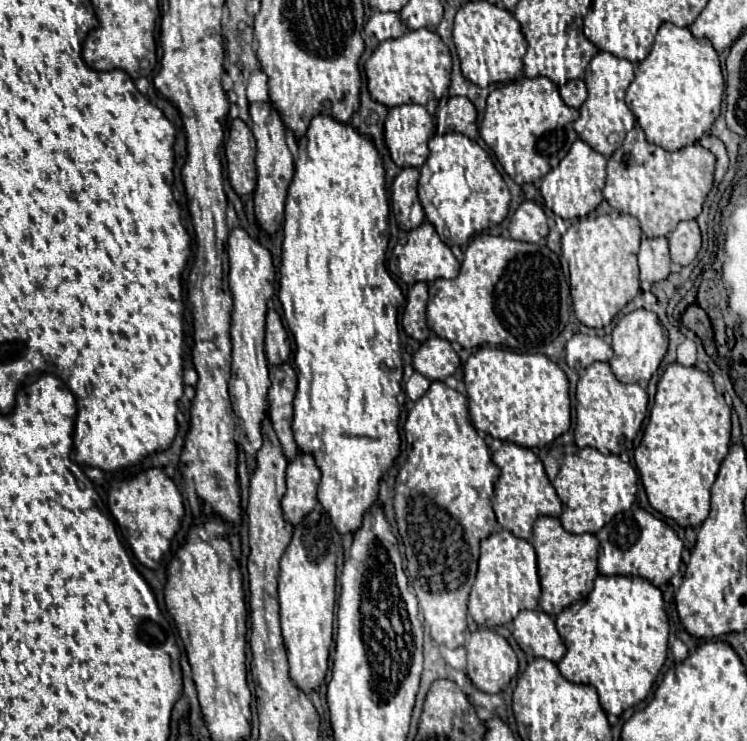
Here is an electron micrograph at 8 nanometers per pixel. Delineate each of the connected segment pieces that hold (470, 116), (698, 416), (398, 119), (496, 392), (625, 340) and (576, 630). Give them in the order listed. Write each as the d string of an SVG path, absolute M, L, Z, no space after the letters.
M452 96L436 114L437 133L465 133L468 124L476 122L477 111L474 104L464 96Z
M678 362L670 364L660 382L654 400L654 408L650 412L650 420L644 428L640 446L634 452L636 468L644 490L648 494L648 502L654 510L672 518L682 528L700 528L702 520L710 514L710 488L714 484L714 476L718 476L718 464L726 458L730 450L730 410L724 398L714 390L712 378L698 368L686 368Z
M420 104L394 106L384 122L386 148L400 168L420 168L428 156L432 116Z
M478 348L464 366L470 420L476 430L524 448L542 448L570 430L570 394L566 374L544 354L516 354L502 348Z
M634 310L620 318L612 332L612 348L614 356L610 358L610 368L614 376L624 384L634 382L648 382L652 374L658 370L662 358L668 350L668 336L654 312L648 310Z
M598 576L594 580L594 590L586 600L568 606L556 618L556 628L566 644L566 656L558 662L560 674L574 684L590 684L598 690L600 706L606 714L620 716L624 710L634 708L646 700L652 690L656 676L660 674L666 652L668 652L668 618L664 610L662 592L644 578L630 576Z

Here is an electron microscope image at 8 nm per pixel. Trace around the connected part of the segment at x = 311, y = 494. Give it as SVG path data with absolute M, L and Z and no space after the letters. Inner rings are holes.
M298 454L294 462L288 464L286 484L288 490L282 498L284 520L292 526L298 526L318 504L316 490L320 482L320 470L314 464L312 456Z

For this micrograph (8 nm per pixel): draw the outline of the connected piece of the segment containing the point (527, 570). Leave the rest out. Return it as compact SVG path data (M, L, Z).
M508 530L490 534L480 542L480 562L476 582L470 592L468 614L478 626L496 628L508 626L522 610L536 610L540 602L540 576L536 564L536 552L530 542L516 538Z

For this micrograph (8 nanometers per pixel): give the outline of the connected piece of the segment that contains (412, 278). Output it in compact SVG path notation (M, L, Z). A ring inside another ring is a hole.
M424 222L418 228L406 232L394 246L392 256L388 258L388 270L394 276L398 276L402 282L406 282L408 286L412 286L416 282L432 284L438 278L454 278L454 276L458 276L458 268L460 268L460 264L454 258L452 250L440 240L440 236L436 234L436 230L430 222Z

